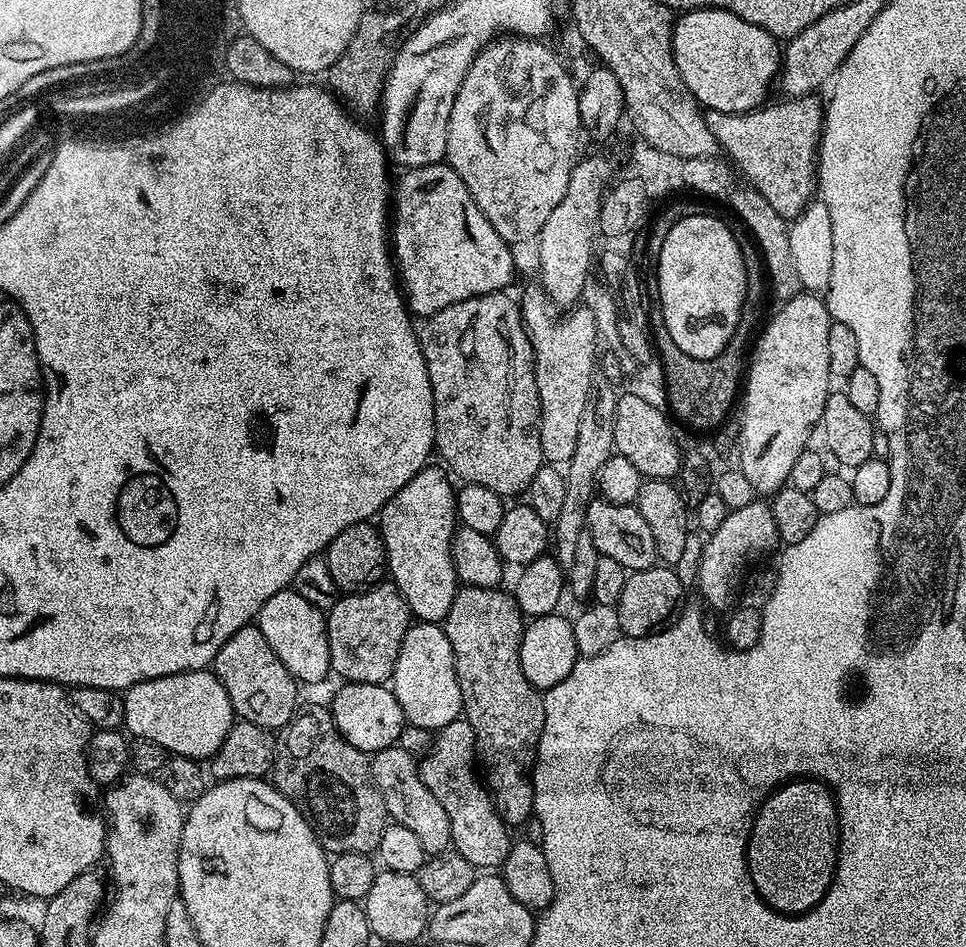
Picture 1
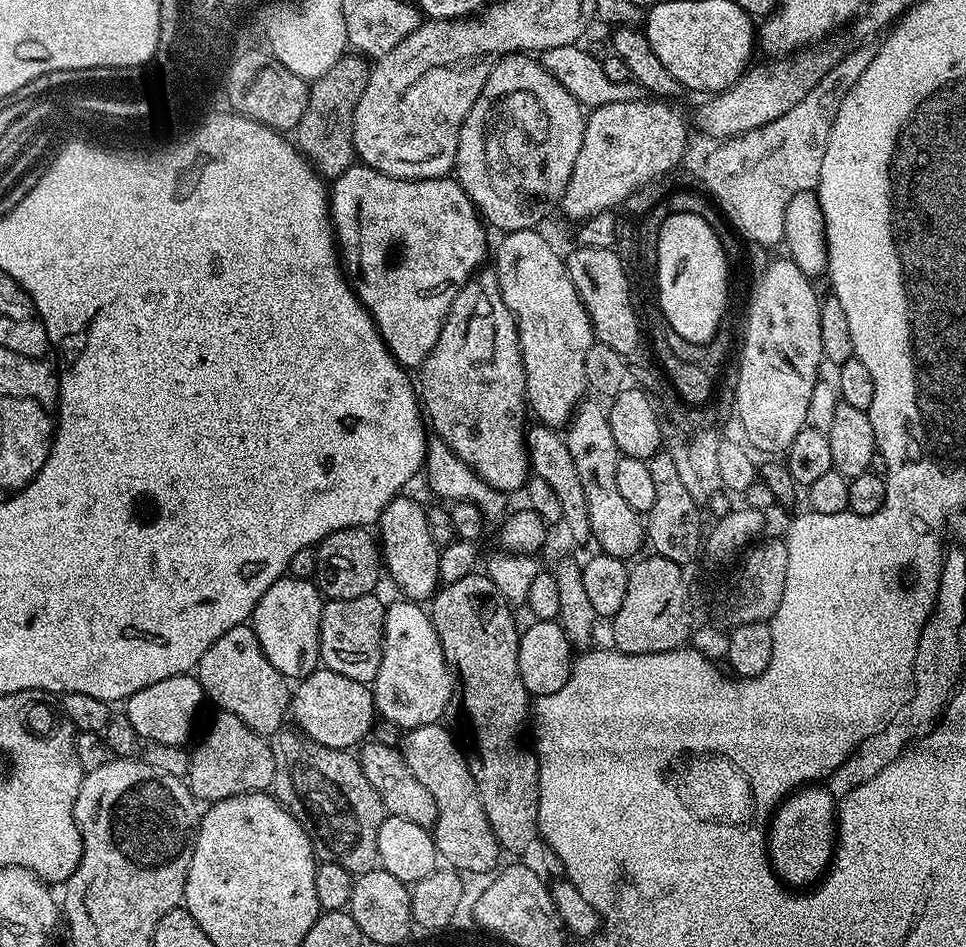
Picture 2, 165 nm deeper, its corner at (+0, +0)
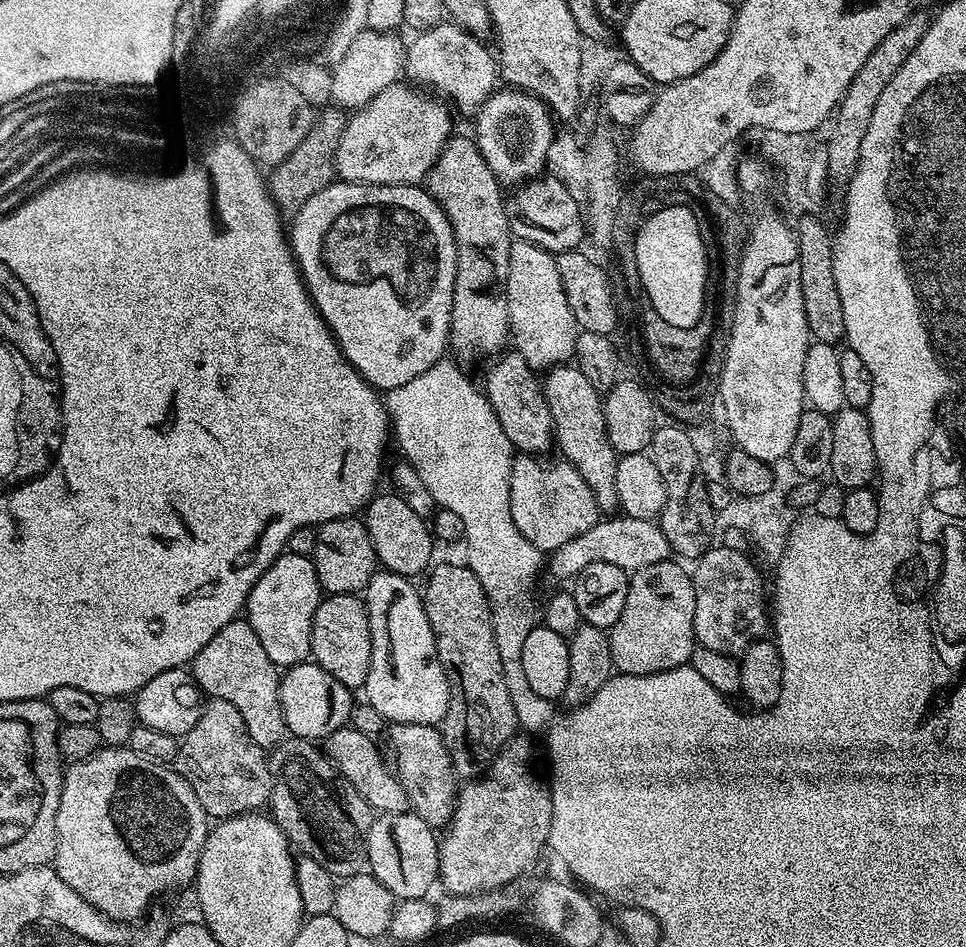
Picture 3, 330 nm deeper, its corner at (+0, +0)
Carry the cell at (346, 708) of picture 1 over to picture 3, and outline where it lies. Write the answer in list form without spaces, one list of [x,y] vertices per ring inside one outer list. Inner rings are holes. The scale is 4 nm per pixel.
[[[315,662],[296,664],[280,677],[280,702],[282,714],[293,737],[313,742],[323,741],[334,730],[351,721],[354,707],[353,689],[342,686],[334,674],[322,670]]]

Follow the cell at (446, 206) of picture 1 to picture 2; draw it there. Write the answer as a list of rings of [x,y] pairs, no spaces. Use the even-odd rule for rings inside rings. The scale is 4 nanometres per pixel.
[[[359,162],[352,164],[342,173],[335,177],[330,184],[330,215],[332,218],[332,231],[336,237],[338,255],[342,261],[342,267],[348,277],[352,291],[364,304],[364,309],[372,316],[376,329],[380,331],[380,337],[386,342],[393,358],[406,370],[419,369],[424,359],[434,350],[434,342],[438,342],[438,334],[442,334],[444,318],[447,316],[454,298],[460,293],[462,285],[471,280],[477,272],[481,271],[484,259],[489,259],[490,244],[488,248],[488,236],[484,233],[485,221],[482,219],[476,207],[472,205],[472,199],[464,193],[462,186],[455,178],[439,176],[429,180],[399,180],[397,176],[387,176],[378,170],[368,167]]]

